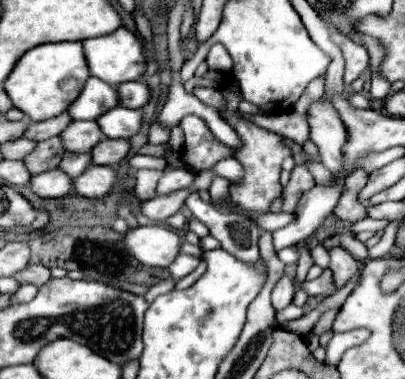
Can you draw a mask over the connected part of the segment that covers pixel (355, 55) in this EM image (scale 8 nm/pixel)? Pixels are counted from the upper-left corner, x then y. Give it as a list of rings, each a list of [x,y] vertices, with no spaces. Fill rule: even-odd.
[[[336,32],[332,36],[332,40],[340,46],[342,54],[344,54],[344,60],[346,60],[346,70],[344,70],[344,84],[350,86],[362,72],[364,68],[368,66],[368,52],[364,46],[360,44],[354,44],[348,36]]]

